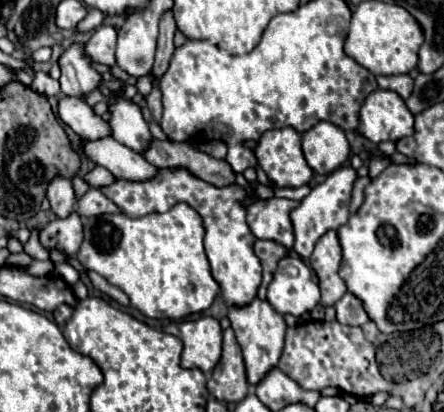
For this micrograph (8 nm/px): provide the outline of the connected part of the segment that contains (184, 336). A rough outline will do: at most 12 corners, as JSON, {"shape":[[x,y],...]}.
{"shape":[[213,317],[165,327],[183,341],[181,365],[211,373],[221,355]]}

